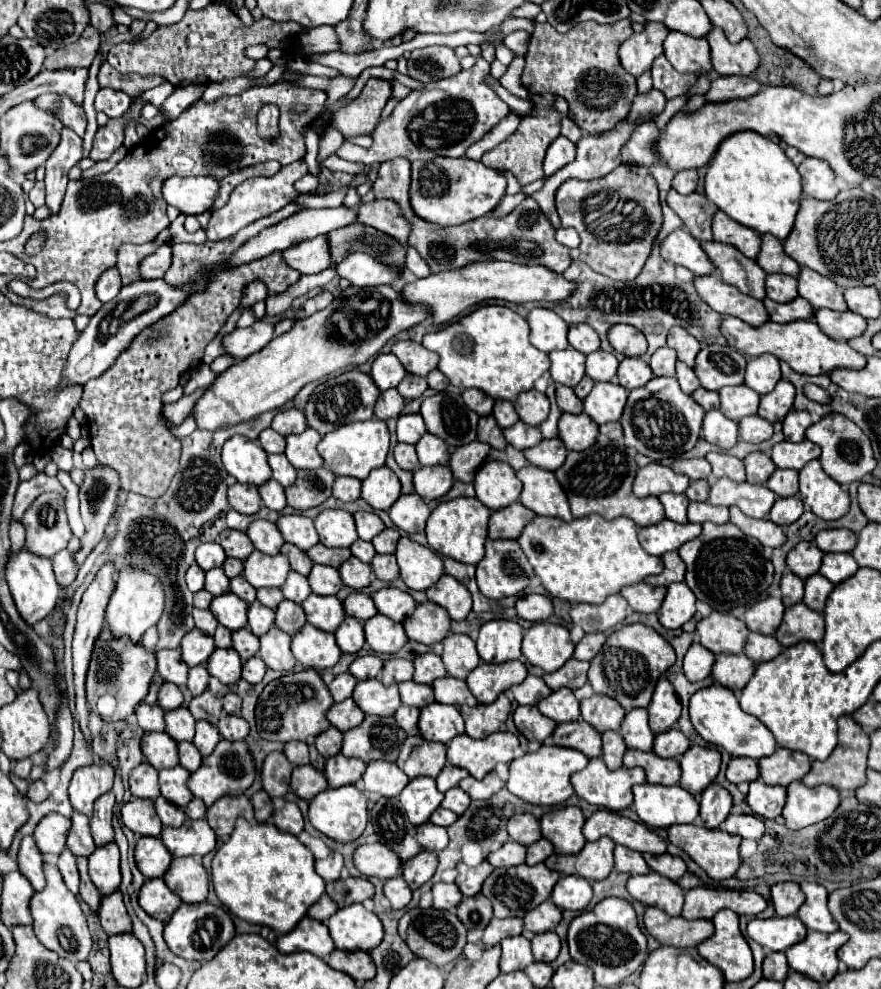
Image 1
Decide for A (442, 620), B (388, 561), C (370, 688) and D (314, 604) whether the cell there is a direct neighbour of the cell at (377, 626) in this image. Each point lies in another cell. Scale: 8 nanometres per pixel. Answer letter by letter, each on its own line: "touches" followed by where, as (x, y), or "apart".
A: touches (404, 631)
B: apart
C: apart
D: apart

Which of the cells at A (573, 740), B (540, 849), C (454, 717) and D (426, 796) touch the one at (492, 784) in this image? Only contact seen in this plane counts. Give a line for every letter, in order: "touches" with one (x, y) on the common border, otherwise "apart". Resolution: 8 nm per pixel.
A: apart
B: apart
C: apart
D: apart

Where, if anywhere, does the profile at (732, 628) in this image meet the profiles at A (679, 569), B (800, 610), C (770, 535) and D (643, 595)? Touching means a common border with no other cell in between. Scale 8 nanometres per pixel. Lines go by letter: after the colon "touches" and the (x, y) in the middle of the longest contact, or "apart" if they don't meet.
A: apart
B: apart
C: apart
D: apart

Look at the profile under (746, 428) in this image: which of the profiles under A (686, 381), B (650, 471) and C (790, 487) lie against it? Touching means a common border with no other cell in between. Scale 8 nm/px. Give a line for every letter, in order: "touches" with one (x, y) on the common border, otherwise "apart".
A: apart
B: apart
C: apart

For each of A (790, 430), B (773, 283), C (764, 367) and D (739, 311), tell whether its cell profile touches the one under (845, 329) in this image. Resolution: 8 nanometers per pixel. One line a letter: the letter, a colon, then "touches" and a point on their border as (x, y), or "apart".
A: apart
B: apart
C: apart
D: apart

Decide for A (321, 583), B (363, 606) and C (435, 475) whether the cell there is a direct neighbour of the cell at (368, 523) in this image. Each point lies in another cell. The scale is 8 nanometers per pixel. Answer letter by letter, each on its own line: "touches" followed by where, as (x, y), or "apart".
A: apart
B: apart
C: apart

